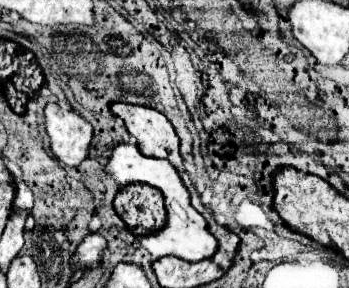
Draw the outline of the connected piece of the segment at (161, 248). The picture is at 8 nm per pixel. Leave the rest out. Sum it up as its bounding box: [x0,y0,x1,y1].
[105,142,217,262]

